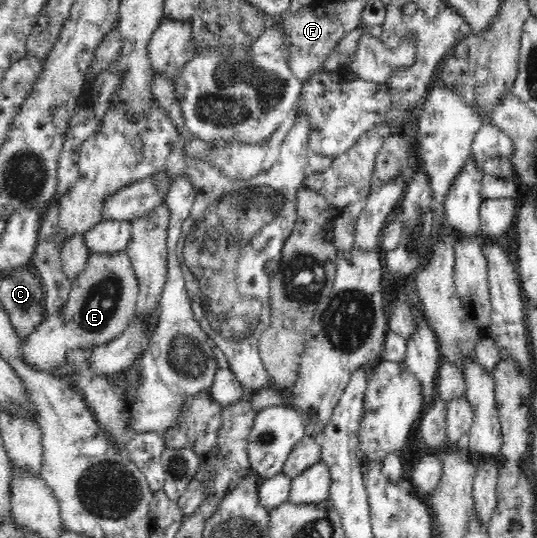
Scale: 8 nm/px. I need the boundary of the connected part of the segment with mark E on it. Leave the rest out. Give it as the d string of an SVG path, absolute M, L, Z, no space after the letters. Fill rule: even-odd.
M127 250L118 252L118 254L103 254L102 252L89 254L86 270L72 282L70 298L66 306L61 309L59 316L46 316L34 332L26 340L21 341L20 351L22 351L23 358L35 370L49 373L50 370L56 370L58 366L66 363L64 358L69 354L68 350L84 348L89 351L94 346L108 344L120 336L135 318L138 296L139 280L135 275Z

